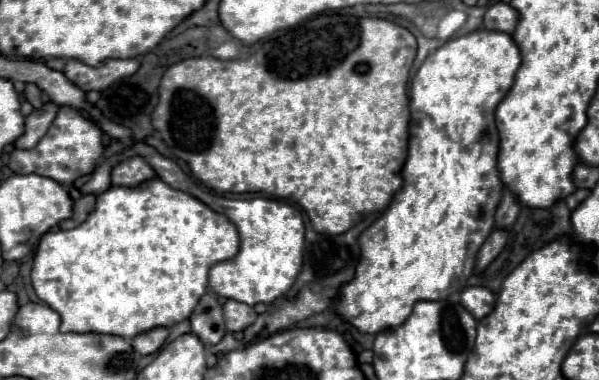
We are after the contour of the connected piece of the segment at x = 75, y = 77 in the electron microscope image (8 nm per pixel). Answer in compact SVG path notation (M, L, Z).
M69 60L63 68L63 74L67 74L67 80L79 86L83 92L89 90L105 90L115 80L131 76L139 68L139 60L107 60L103 66L87 66L79 60Z

